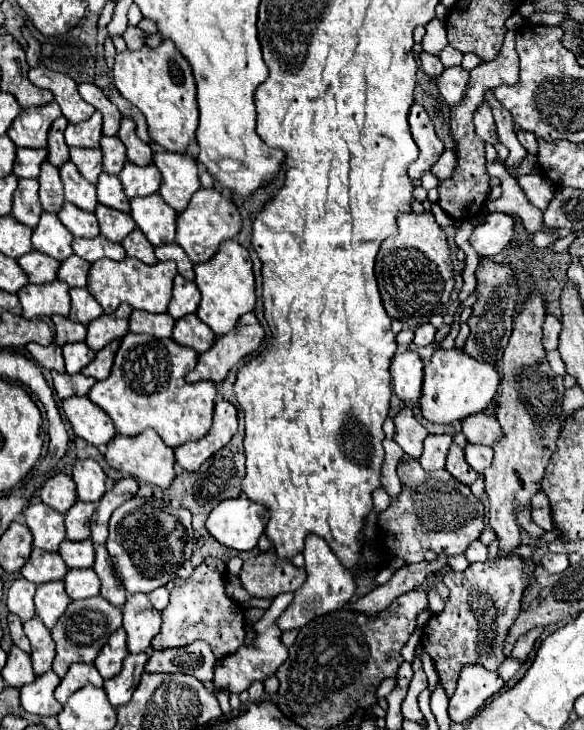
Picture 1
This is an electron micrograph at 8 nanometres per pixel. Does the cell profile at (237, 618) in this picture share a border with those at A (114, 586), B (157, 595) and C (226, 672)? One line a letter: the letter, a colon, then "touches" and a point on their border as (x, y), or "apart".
A: apart
B: touches (168, 602)
C: touches (231, 653)

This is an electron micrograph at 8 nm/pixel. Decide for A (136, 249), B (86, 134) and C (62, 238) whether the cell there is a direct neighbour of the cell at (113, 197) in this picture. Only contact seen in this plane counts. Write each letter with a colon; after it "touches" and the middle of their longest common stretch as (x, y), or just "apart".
A: apart
B: apart
C: apart

